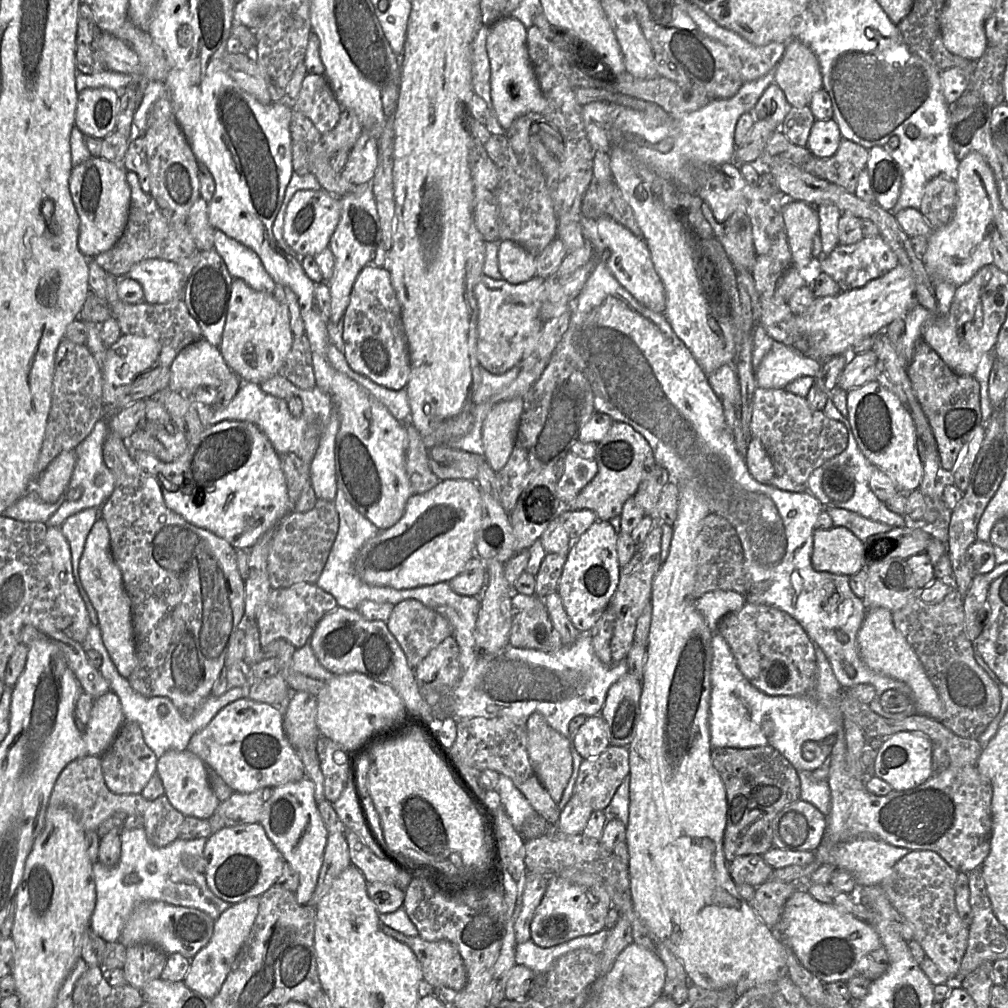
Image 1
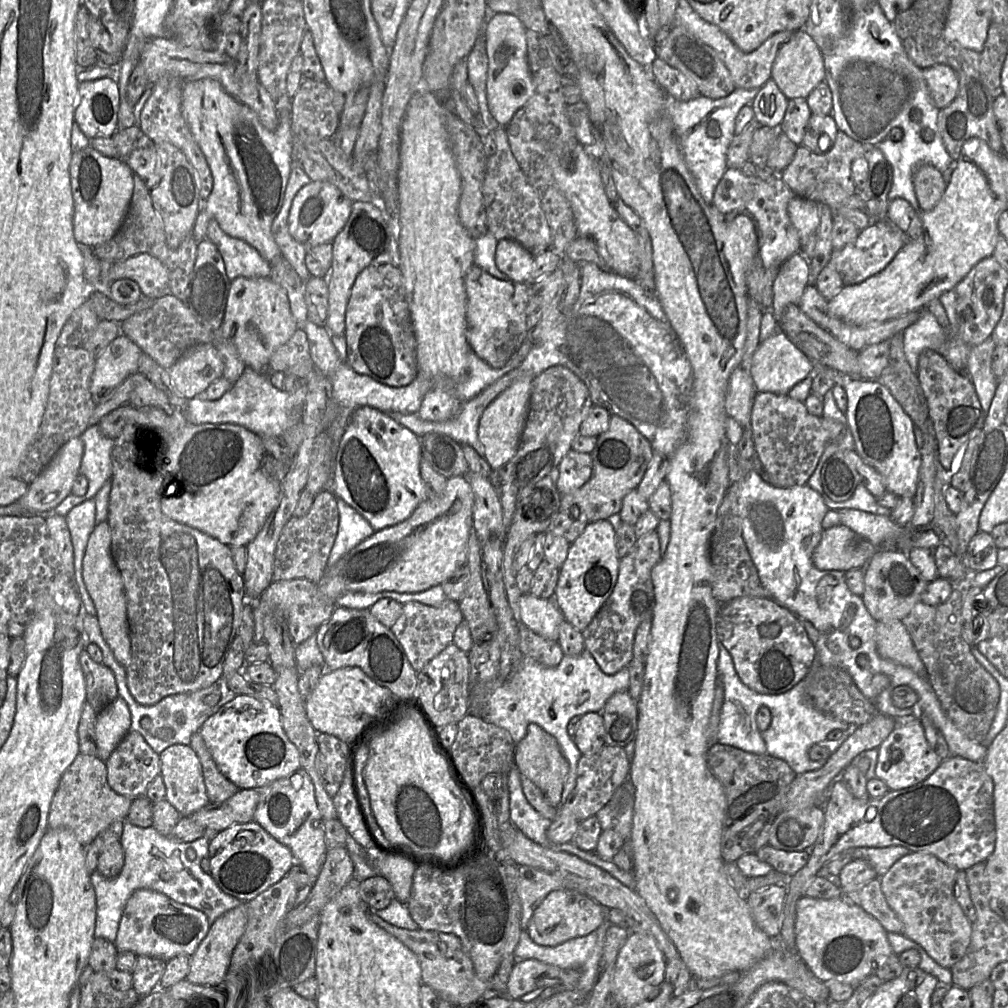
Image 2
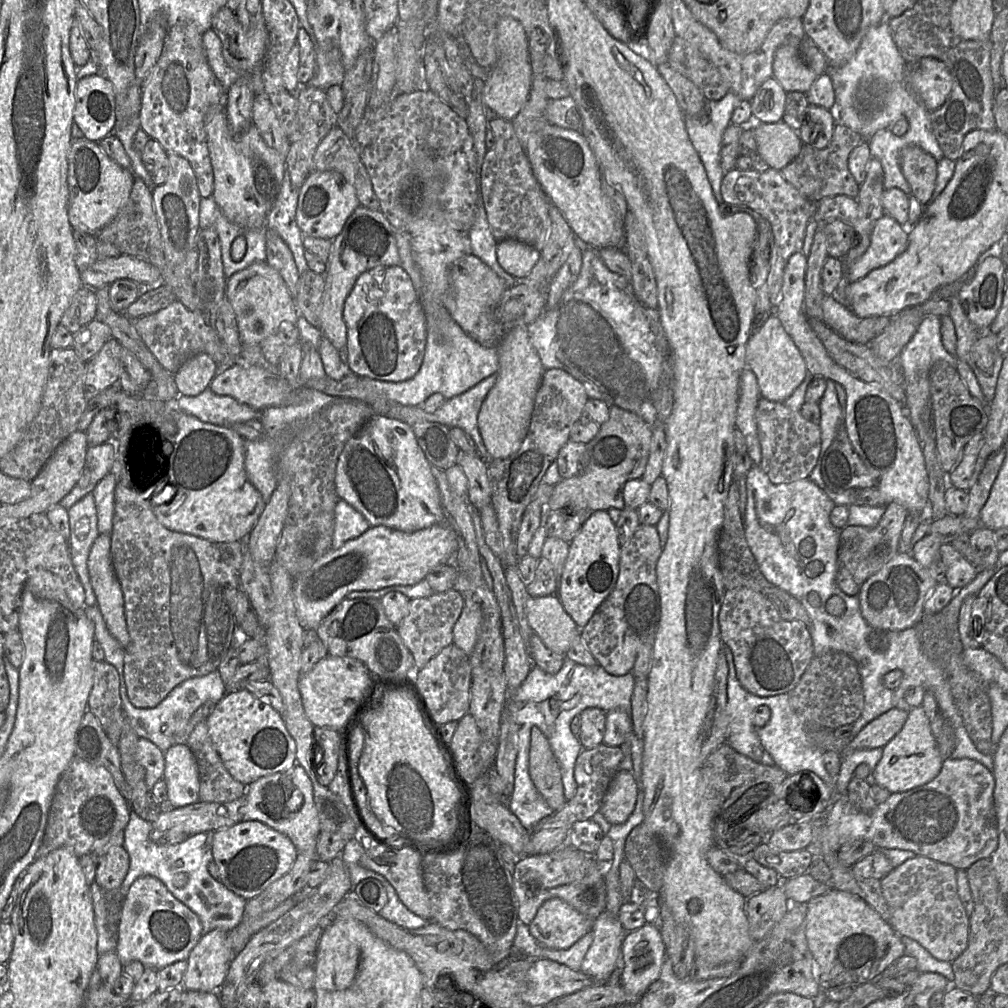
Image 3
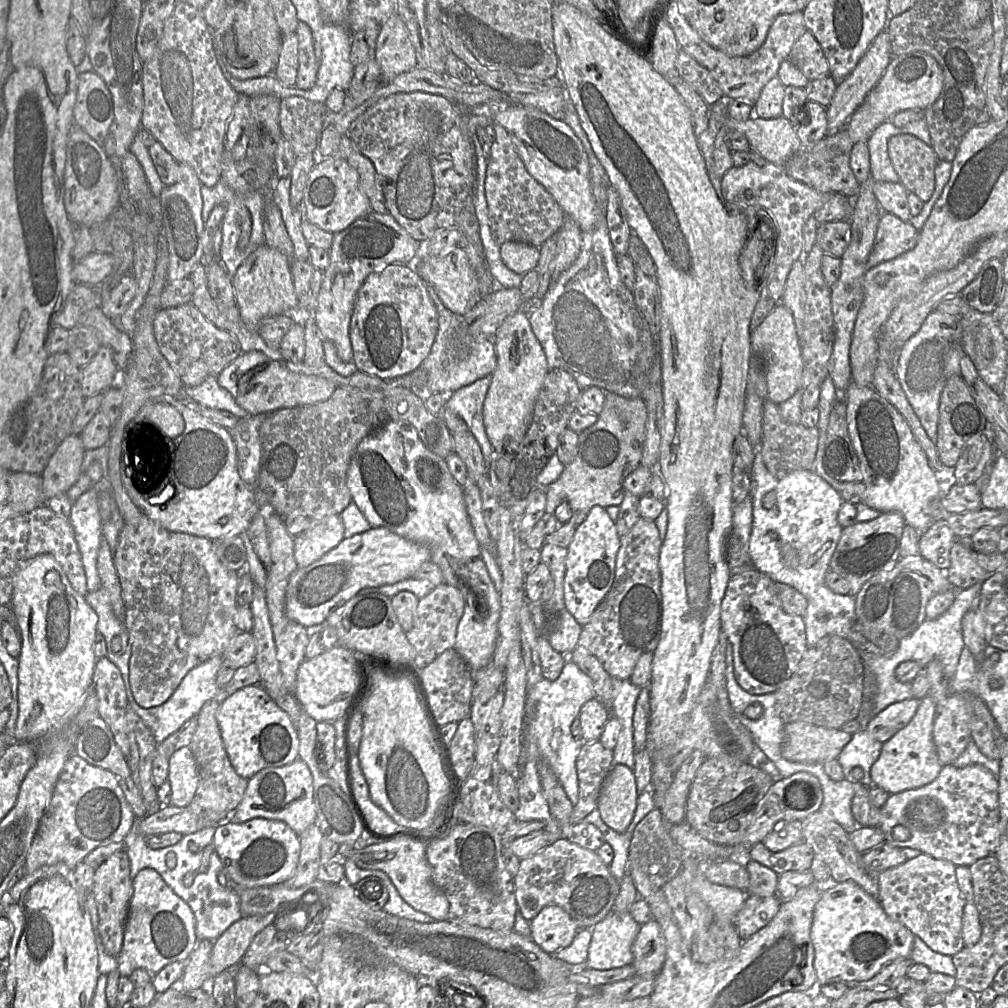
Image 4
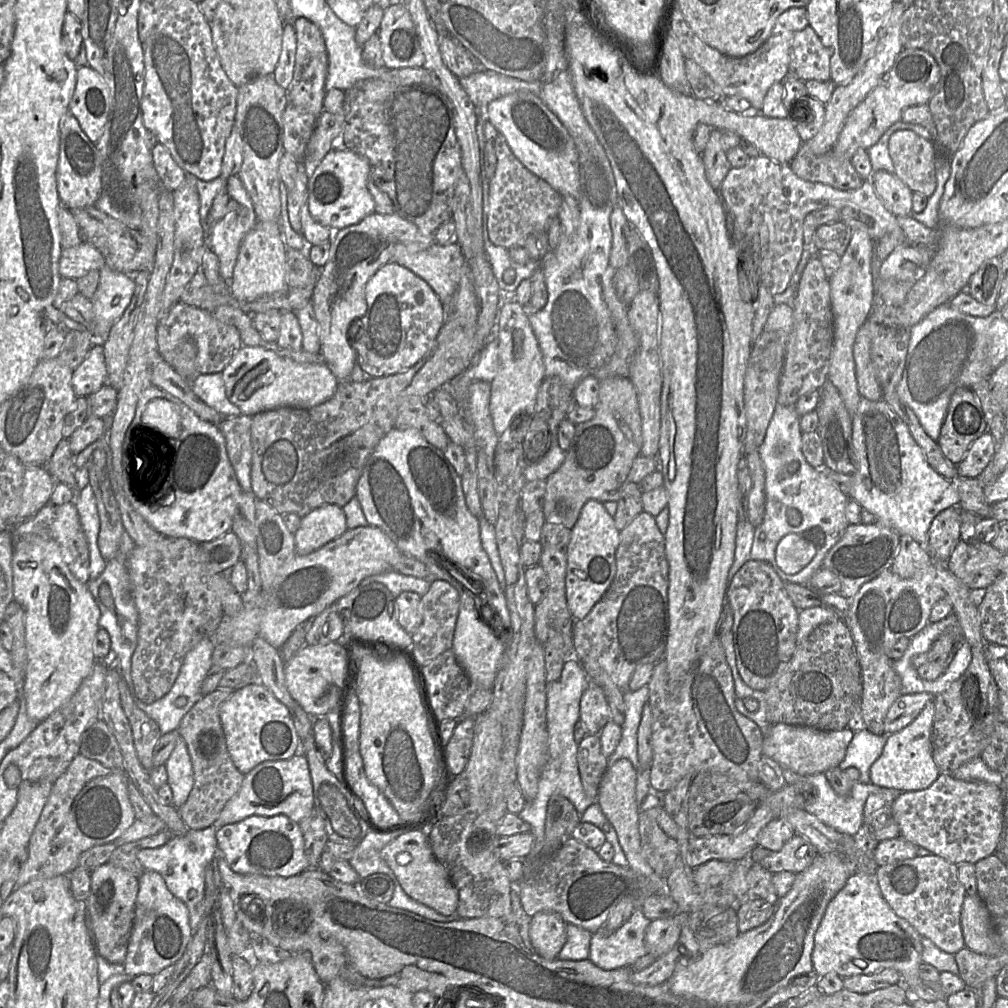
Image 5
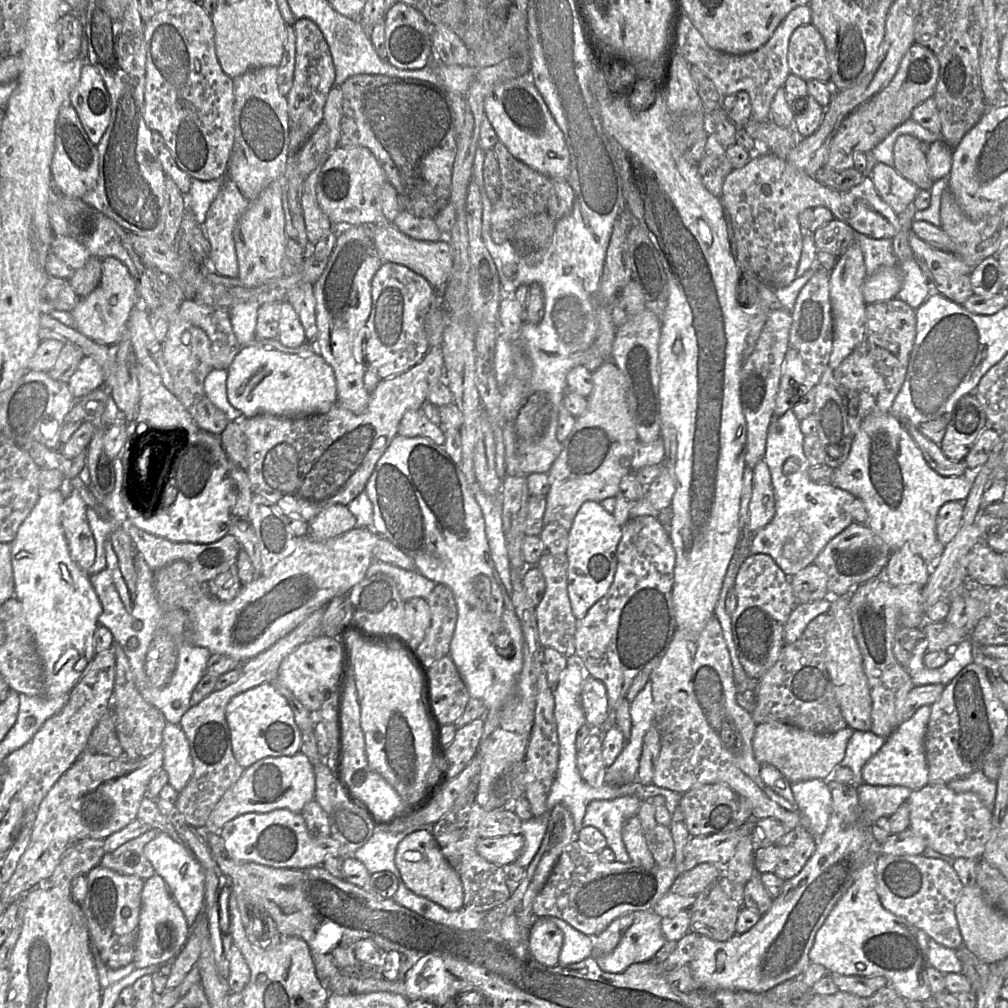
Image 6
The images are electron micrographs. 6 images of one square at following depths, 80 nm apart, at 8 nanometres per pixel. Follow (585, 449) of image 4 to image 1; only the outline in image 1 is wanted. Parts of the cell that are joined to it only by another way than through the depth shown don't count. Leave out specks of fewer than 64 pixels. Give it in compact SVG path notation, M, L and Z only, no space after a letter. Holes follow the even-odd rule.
M613 421L608 433L597 443L594 459L597 474L562 510L588 509L596 514L597 521L609 521L621 514L624 503L635 495L656 461L647 440L631 425L619 421Z

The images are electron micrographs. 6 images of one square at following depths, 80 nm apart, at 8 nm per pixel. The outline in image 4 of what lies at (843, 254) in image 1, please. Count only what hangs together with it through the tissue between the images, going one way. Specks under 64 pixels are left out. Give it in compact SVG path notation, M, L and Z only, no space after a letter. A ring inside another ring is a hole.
M883 213L867 260L867 269L913 249L917 244L918 237L919 230L910 221L905 222L893 214Z

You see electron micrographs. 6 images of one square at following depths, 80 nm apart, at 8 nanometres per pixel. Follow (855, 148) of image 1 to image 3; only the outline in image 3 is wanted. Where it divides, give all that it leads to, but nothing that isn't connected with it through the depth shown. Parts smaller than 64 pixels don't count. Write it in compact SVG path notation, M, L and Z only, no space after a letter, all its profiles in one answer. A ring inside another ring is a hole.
M836 123L832 139L827 147L817 149L810 145L802 144L798 156L780 172L788 183L815 203L818 203L823 198L836 195L856 199L860 186L849 170L848 158L853 149L860 145L863 140L858 133L841 123Z

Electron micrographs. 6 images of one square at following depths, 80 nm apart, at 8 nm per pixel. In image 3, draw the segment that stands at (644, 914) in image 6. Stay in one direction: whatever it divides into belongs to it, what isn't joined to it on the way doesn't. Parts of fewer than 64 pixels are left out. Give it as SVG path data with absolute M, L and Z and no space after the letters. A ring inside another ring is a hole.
M603 911L591 926L593 942L582 962L580 971L595 982L606 982L622 967L621 945L626 935L617 915Z

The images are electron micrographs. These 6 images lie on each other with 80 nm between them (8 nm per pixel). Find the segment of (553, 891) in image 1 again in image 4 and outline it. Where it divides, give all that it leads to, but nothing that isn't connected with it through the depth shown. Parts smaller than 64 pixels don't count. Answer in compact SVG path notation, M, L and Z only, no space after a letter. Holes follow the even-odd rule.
M556 905L543 907L529 923L532 941L551 955L569 946L580 929L570 915Z

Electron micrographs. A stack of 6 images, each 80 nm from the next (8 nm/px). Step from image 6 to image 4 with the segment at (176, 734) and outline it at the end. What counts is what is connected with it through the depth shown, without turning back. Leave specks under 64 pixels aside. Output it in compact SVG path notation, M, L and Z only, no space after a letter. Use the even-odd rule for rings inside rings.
M182 747L168 758L170 805L188 806L194 798L198 785L197 764L189 747Z

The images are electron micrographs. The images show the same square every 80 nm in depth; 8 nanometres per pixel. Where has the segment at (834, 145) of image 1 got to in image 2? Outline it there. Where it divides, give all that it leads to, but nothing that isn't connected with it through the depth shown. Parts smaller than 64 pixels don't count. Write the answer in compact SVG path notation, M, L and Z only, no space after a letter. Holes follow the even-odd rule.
M812 114L802 144L814 153L825 153L835 143L838 128L830 115Z

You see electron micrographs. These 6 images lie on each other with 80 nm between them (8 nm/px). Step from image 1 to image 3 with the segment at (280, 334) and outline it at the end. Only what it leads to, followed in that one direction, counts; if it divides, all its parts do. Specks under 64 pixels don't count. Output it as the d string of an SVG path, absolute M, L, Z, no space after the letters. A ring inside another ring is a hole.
M266 261L255 262L227 280L226 296L234 310L239 335L244 345L260 345L278 331L282 323L296 324L299 312L295 299L277 270Z

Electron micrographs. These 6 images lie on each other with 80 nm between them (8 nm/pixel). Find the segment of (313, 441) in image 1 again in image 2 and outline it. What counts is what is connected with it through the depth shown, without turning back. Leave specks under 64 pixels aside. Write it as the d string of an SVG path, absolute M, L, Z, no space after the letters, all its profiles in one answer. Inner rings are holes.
M246 368L241 377L233 384L231 389L228 390L220 399L214 401L200 398L188 399L185 412L187 422L193 424L237 424L247 428L259 436L282 438L290 428L302 421L302 412L307 393L306 389L308 386L306 384L300 385L293 394L289 394L283 389L277 389L272 385L268 378L271 373L271 370L256 372L250 368Z

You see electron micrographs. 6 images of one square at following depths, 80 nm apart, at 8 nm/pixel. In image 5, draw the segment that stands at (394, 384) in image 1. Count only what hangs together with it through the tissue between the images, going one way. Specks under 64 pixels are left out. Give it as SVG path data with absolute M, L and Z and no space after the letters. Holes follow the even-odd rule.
M395 262L385 264L369 279L365 297L365 315L348 329L357 365L372 378L407 371L433 347L444 325L444 304L426 281Z

